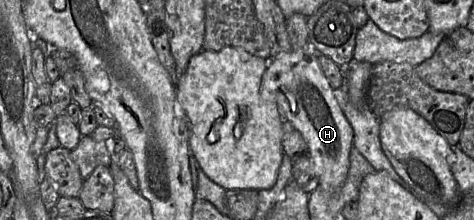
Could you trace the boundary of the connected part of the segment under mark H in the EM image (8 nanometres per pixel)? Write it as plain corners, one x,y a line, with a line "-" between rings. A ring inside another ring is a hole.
308,42
300,49
279,52
263,74
262,94
265,100
276,103
282,93
291,103
291,111
282,111
281,118
290,122
307,143
319,186
333,190
340,187
347,177
353,129
323,74
318,62
319,55
322,54

